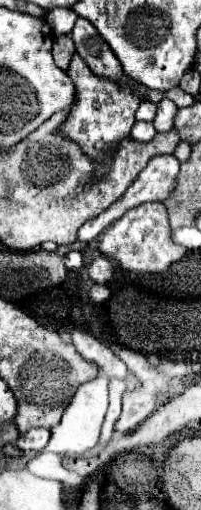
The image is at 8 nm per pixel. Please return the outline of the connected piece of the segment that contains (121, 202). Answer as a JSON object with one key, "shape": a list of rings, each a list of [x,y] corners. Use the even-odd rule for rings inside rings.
{"shape":[[[157,155],[153,157],[147,167],[137,175],[135,183],[129,185],[129,189],[113,203],[109,205],[103,213],[99,213],[97,217],[85,221],[79,231],[77,231],[77,241],[83,241],[83,243],[91,243],[93,239],[97,239],[97,235],[101,235],[101,231],[105,231],[113,221],[117,221],[125,211],[141,205],[141,203],[147,203],[147,201],[163,201],[175,187],[175,179],[177,179],[177,173],[179,173],[179,161],[175,155]]]}

